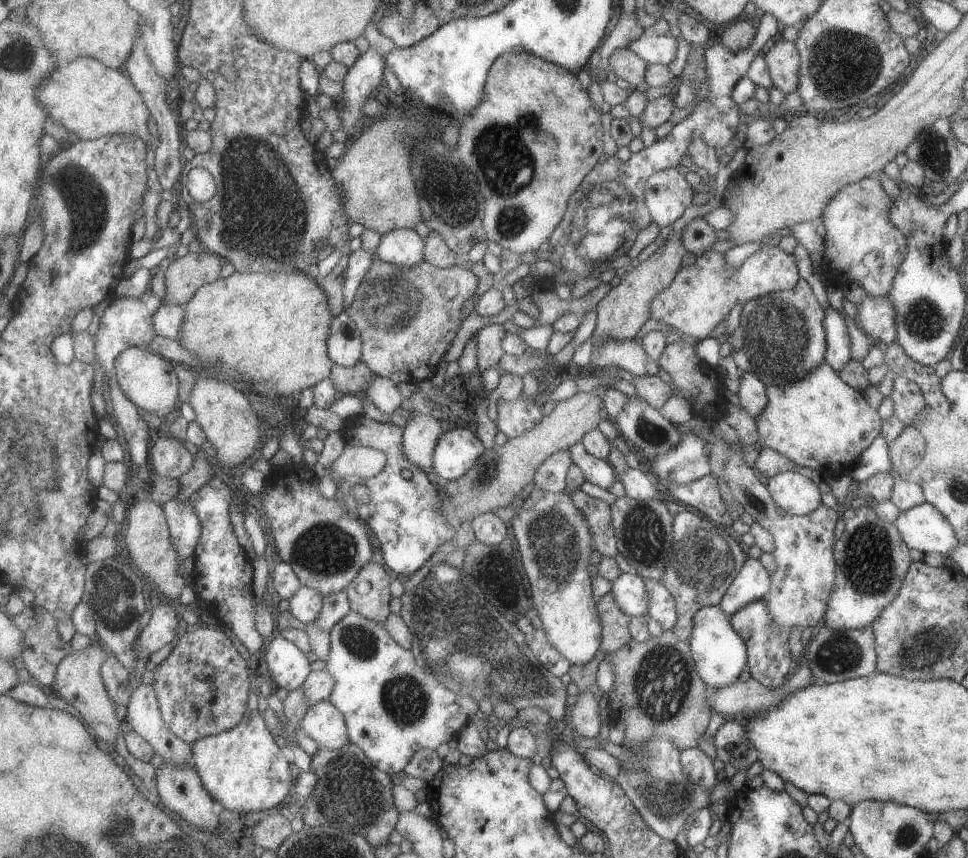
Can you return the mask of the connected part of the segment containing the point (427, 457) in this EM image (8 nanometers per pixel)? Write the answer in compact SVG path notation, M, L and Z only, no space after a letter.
M430 414L413 415L404 429L405 456L430 478L435 475L434 454L443 433L440 420Z

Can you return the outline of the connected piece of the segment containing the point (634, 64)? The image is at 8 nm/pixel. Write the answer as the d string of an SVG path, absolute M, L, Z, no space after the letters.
M616 48L608 56L610 70L617 79L623 79L633 88L643 88L646 62L631 52L629 48Z

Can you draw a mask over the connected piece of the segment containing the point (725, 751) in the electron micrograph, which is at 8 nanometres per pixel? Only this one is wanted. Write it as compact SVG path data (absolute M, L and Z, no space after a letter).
M725 721L714 734L716 758L725 765L746 770L757 760L755 747L746 739L744 728L737 722Z

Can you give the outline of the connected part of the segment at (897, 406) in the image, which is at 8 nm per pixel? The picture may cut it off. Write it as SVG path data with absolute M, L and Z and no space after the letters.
M899 376L892 380L892 389L888 397L894 404L895 414L906 419L903 420L905 426L913 426L913 422L908 419L915 417L918 411L926 406L920 388L913 381Z

